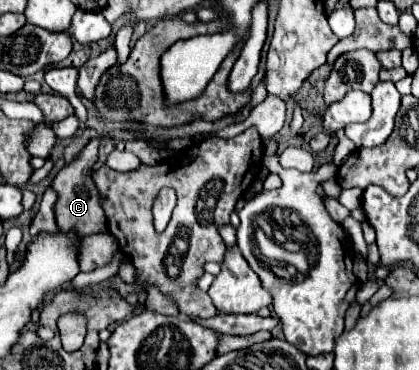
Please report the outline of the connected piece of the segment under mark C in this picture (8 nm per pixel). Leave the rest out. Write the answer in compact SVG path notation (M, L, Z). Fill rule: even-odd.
M93 139L79 155L73 163L65 165L57 177L53 179L51 183L51 189L57 193L57 203L53 207L55 211L55 221L57 221L57 227L61 231L67 231L67 229L77 229L79 233L83 235L93 235L93 233L101 233L107 229L107 219L105 219L105 213L99 205L99 193L95 193L95 185L91 181L91 167L93 163L97 161L97 147L99 147L99 141Z

